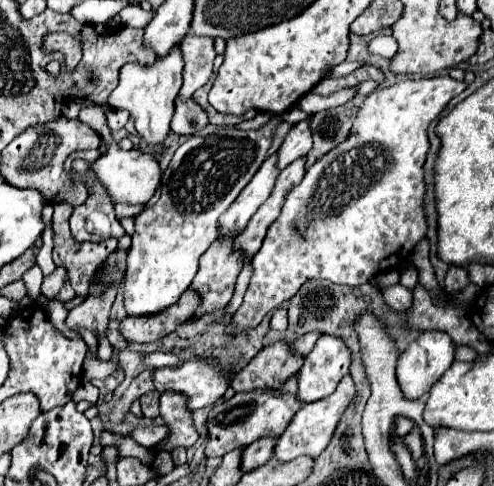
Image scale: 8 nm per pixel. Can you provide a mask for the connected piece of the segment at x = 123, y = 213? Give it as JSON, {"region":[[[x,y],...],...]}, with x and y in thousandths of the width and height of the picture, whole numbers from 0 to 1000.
{"region":[[[235,422],[231,430],[235,430],[235,447],[243,451],[243,447],[271,447],[271,442],[279,442],[291,430],[291,422]]]}

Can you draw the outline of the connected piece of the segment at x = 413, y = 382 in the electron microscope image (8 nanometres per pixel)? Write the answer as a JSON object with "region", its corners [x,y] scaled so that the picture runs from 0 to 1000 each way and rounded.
{"region":[[[858,681],[842,702],[834,702],[826,710],[826,718],[810,726],[806,751],[802,751],[802,776],[806,776],[806,788],[810,788],[814,805],[818,805],[818,813],[826,821],[846,821],[858,809],[866,809],[870,796],[919,747],[919,722],[923,722],[923,710],[911,698],[911,689],[899,685],[899,681]]]}

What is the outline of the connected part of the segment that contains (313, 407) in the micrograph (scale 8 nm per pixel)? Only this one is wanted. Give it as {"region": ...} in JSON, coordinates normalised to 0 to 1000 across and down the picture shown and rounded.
{"region":[[[700,772],[680,805],[660,817],[660,821],[648,821],[648,825],[632,825],[632,829],[615,829],[607,837],[607,846],[595,854],[595,862],[587,866],[587,874],[579,879],[579,887],[571,891],[571,899],[563,903],[559,912],[559,924],[555,924],[555,936],[567,944],[567,949],[591,949],[607,936],[628,936],[628,940],[644,940],[672,907],[676,899],[676,887],[696,854],[696,846],[704,842],[704,833],[713,829],[713,821],[721,817],[721,796],[717,796],[717,784],[709,772]]]}

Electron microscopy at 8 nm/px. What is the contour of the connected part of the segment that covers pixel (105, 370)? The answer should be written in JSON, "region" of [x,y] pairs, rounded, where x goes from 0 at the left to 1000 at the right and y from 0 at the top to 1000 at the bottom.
{"region":[[[176,724],[170,739],[166,770],[166,778],[174,782],[166,784],[213,780],[241,755],[239,743],[206,743],[190,728]]]}

